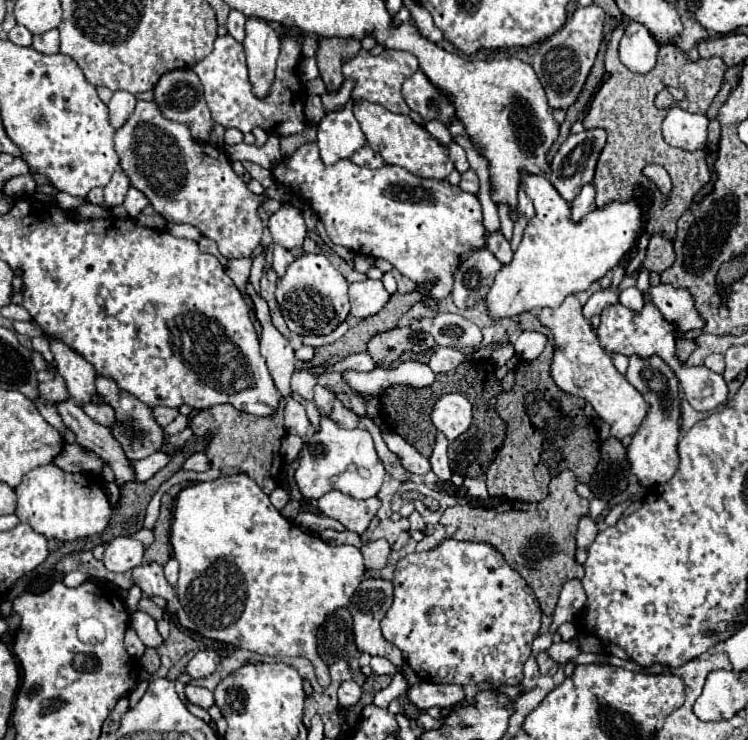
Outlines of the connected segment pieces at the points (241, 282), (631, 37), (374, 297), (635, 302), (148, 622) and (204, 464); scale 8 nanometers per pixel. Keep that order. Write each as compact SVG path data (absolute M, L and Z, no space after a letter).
M231 259L227 263L227 275L233 279L233 283L243 291L249 279L251 271L251 259Z
M629 23L619 45L619 57L633 73L649 73L657 65L659 41L641 23Z
M367 279L349 285L349 299L351 299L351 315L357 319L367 319L385 307L389 295L381 281Z
M629 287L629 289L625 289L625 291L621 291L621 295L619 295L619 303L623 303L625 307L629 307L629 309L635 309L635 311L639 311L641 307L643 307L643 295L641 295L641 291L637 289L637 287Z
M135 611L131 615L131 627L137 631L139 639L147 645L147 647L159 647L163 643L163 637L157 631L157 623L151 615L143 613L143 611Z
M193 453L183 465L183 471L207 471L207 469L209 469L209 461L203 453Z

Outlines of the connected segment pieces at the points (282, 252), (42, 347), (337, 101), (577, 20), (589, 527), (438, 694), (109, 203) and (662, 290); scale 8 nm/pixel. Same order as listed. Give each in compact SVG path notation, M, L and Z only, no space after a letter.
M275 245L275 249L273 249L273 265L271 265L271 267L277 271L279 277L283 277L283 273L287 271L287 267L289 267L293 261L295 261L295 257L293 257L291 251L283 249L281 245Z
M41 335L41 337L33 337L33 349L35 351L39 351L39 353L43 353L43 357L49 361L49 363L53 363L53 355L51 355L51 351L49 351L49 341Z
M345 79L345 81L343 81L343 87L341 87L341 91L339 91L337 95L327 95L327 93L325 93L325 95L321 95L323 105L325 105L325 111L341 109L341 107L349 101L353 87L355 87L355 81L353 81L353 79Z
M597 5L577 7L571 21L567 21L555 35L545 39L537 47L531 67L535 69L539 81L545 89L551 109L565 111L577 101L577 97L587 81L587 75L595 63L595 57L597 57L597 51L599 51L599 45L603 39L603 19L605 19L605 13Z
M589 515L581 517L579 529L577 529L577 563L585 563L585 559L587 559L587 547L597 537L597 533L599 533L599 529L597 529L595 521Z
M405 663L403 665L405 675L411 683L409 691L409 701L417 705L419 709L431 709L431 707L443 707L451 709L455 705L461 705L465 701L465 693L461 685L437 685L437 683L427 683L417 677L417 673Z
M117 169L117 171L113 173L109 185L103 189L103 193L105 193L103 205L109 207L109 209L113 209L115 205L121 205L123 199L125 199L125 195L127 195L127 189L129 189L127 175L125 175L121 169Z
M673 285L649 287L649 297L663 317L667 317L667 321L671 321L679 331L705 327L705 319L695 307L695 297L687 289Z

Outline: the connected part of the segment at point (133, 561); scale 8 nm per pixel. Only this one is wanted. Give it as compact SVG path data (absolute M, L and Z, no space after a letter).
M115 537L107 543L103 563L113 573L125 573L143 563L143 545L133 537Z

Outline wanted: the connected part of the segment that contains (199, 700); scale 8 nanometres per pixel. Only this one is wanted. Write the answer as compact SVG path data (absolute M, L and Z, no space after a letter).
M187 685L185 695L193 705L199 705L203 709L209 709L215 703L213 693L209 689L203 689L203 687L197 687L197 685Z

